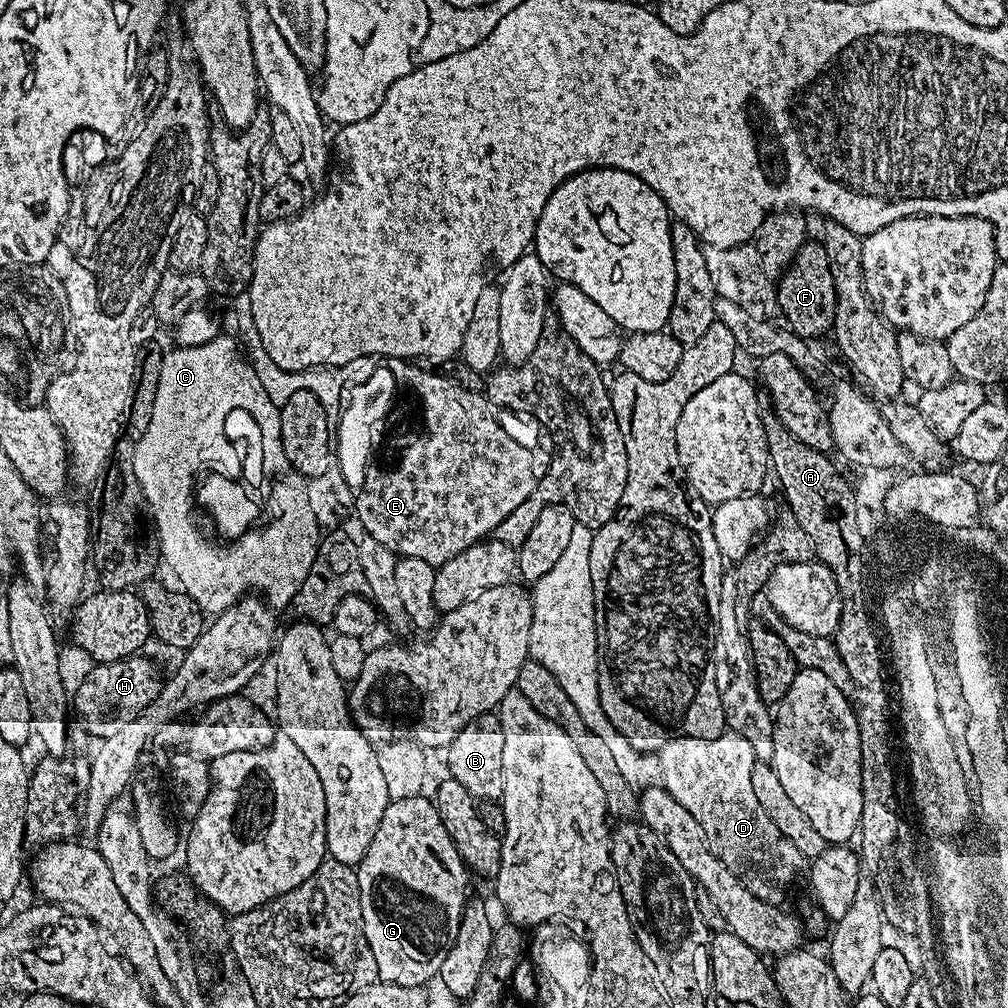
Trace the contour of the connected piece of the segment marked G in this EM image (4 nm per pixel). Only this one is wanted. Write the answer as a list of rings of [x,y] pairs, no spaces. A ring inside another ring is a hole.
[[[421,794],[389,802],[374,834],[374,842],[370,842],[370,850],[366,850],[356,868],[364,933],[370,950],[374,950],[374,962],[378,962],[378,977],[402,987],[424,986],[440,975],[440,967],[460,930],[464,905],[470,899],[467,894],[469,875],[458,874],[444,859],[443,850],[450,838],[435,803],[426,797]]]

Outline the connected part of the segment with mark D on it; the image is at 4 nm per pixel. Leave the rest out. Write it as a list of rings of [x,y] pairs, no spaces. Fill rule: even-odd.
[[[731,730],[713,740],[677,736],[660,749],[658,759],[662,787],[698,820],[710,850],[751,894],[768,905],[779,905],[796,875],[805,871],[806,861],[754,798],[752,775],[758,761],[750,742]]]

